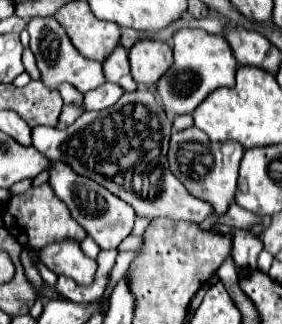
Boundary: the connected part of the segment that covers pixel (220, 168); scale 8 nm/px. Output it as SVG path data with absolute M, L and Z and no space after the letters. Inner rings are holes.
M189 127L183 131L177 131L171 135L169 141L169 165L171 173L183 181L187 191L207 203L211 203L219 215L227 213L229 205L235 201L237 191L237 175L239 175L239 163L243 159L243 145L237 141L225 141L225 143L213 143L209 137L197 129ZM229 149L229 151L223 151Z

